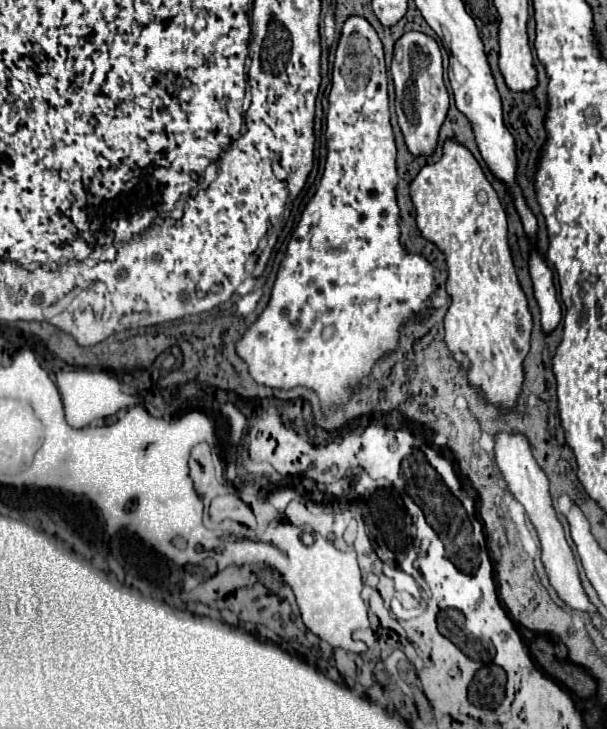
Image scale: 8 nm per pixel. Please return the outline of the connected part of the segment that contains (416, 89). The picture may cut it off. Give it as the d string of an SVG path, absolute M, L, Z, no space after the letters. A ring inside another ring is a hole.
M419 31L405 33L395 43L395 55L391 63L391 75L395 83L395 111L399 119L399 127L403 131L405 143L411 155L433 155L439 141L439 129L449 111L449 95L443 83L443 65L441 51L433 37L423 35Z

